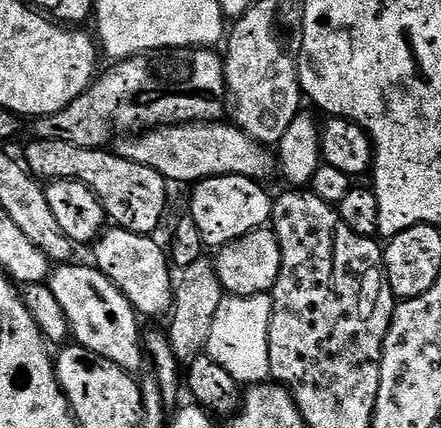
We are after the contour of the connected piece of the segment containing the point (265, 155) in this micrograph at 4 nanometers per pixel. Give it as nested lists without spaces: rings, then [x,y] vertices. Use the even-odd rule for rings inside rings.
[[[233,122],[167,124],[119,139],[117,144],[116,151],[120,158],[128,158],[128,162],[140,162],[140,166],[148,166],[159,172],[167,182],[174,183],[175,180],[187,186],[213,176],[243,176],[266,182],[276,172],[275,153]]]

